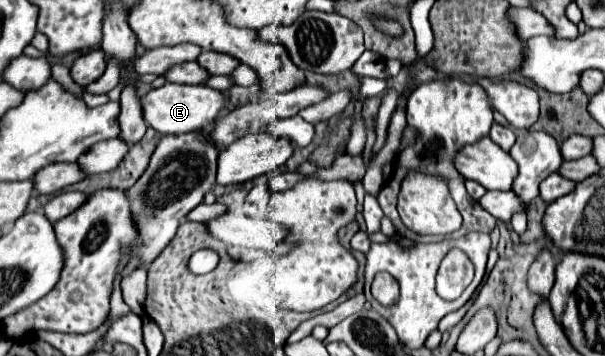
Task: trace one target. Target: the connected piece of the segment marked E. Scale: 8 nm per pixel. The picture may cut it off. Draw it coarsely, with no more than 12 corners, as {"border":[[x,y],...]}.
{"border":[[167,83],[141,99],[163,135],[201,131],[229,105],[225,91]]}

